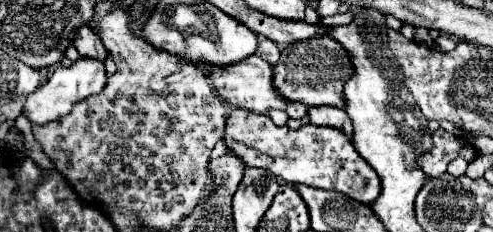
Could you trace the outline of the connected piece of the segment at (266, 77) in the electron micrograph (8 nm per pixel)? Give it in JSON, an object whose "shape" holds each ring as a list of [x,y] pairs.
{"shape":[[[257,54],[249,56],[245,62],[239,62],[239,64],[227,66],[227,68],[209,68],[209,72],[213,76],[213,84],[219,92],[219,96],[237,108],[245,108],[245,110],[251,110],[257,114],[267,114],[273,108],[287,110],[287,106],[291,104],[291,100],[283,98],[273,84],[273,66],[269,62],[265,62],[263,58],[259,58]]]}

